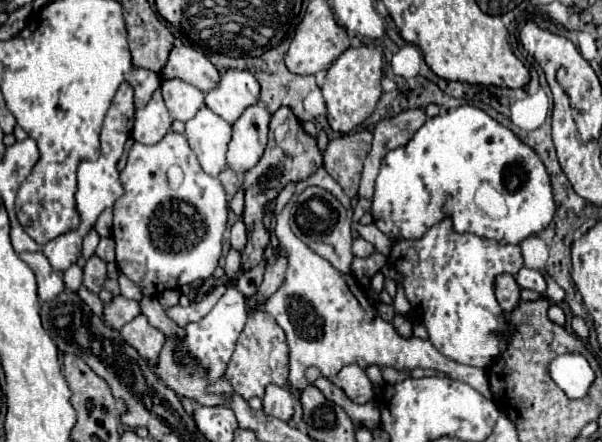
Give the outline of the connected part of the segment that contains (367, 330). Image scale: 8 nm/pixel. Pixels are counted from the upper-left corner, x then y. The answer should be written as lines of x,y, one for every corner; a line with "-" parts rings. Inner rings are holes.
323,166
318,169
318,172
314,172
310,178
305,179
304,182
298,182
296,194
275,217
274,232
278,240
280,240
280,248
288,256
286,280
280,286
280,290
276,294
272,294
270,300
264,302
264,304
256,304
252,298
248,298
248,312
264,310
264,312
272,314
276,318
278,326
286,334
286,344
290,348
290,376
288,376
288,382
294,388
302,390
306,386
304,372
310,366
316,366
322,372
322,376
326,376
326,378
334,378
336,372
340,372
340,368
344,364
358,364
358,366
364,366
364,370
368,366
372,366
372,364
374,366
392,366
396,370
432,368
432,370
444,372
452,380
462,380
462,382
470,384
474,390
482,392
482,396
492,400
486,370
474,368
474,366
464,366
464,364
458,364
458,362
442,356
430,344
430,340
422,340
422,338
406,340
406,338
402,338
394,330
392,324
384,322
376,314
376,310
370,305
362,290
363,288
358,282
356,282
356,296
354,296
354,280
356,278
352,274
338,272
328,260
314,254
312,248
308,248
302,240
298,240
294,236
290,226
292,205
295,204
298,194
304,192
308,186
320,186
320,188
328,190
332,196
336,196
345,208
351,207
351,199
342,192
338,182
326,172

